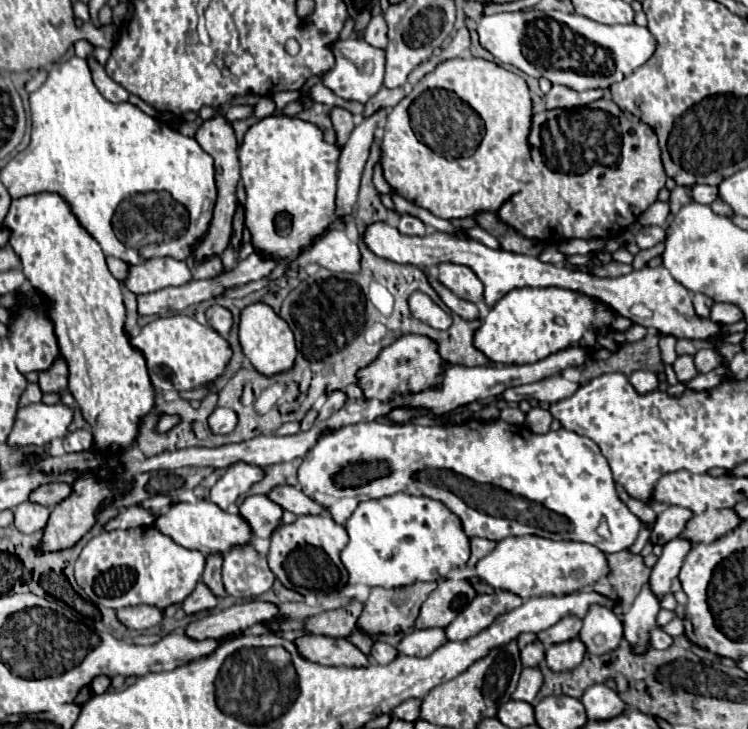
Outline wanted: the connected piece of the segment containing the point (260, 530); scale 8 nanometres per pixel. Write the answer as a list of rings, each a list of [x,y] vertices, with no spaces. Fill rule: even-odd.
[[[265,494],[247,496],[245,502],[239,506],[239,510],[241,510],[241,516],[251,524],[253,534],[259,538],[269,538],[273,530],[281,526],[283,508]]]

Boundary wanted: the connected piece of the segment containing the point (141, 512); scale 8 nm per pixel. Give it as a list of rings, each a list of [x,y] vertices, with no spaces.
[[[131,506],[127,512],[121,512],[117,518],[107,522],[105,530],[113,530],[113,528],[127,530],[127,528],[137,528],[137,526],[153,526],[155,520],[157,520],[157,514],[153,510]]]

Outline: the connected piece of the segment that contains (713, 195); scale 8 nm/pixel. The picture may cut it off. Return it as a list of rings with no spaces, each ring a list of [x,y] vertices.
[[[695,184],[691,188],[691,194],[693,194],[693,200],[701,202],[701,204],[711,204],[719,196],[717,188],[715,186],[707,186],[707,184]]]

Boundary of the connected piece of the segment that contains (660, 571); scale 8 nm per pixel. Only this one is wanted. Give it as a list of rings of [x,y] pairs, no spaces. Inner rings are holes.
[[[673,538],[663,546],[663,554],[659,562],[653,566],[653,572],[649,578],[649,588],[659,600],[669,592],[671,580],[679,574],[681,564],[689,550],[691,550],[691,542],[683,538]]]

